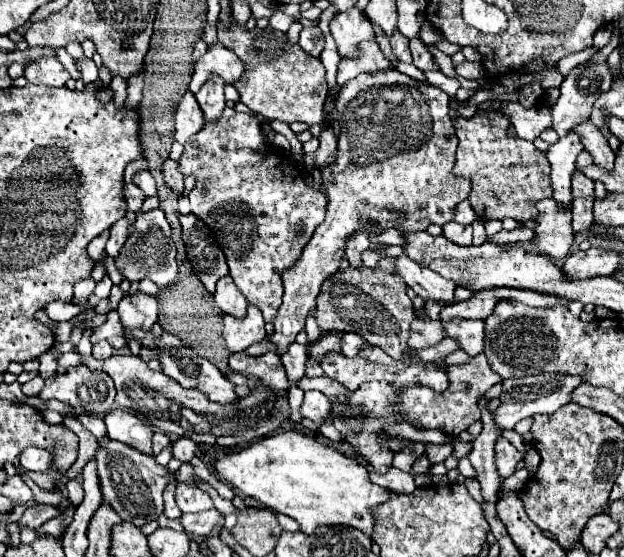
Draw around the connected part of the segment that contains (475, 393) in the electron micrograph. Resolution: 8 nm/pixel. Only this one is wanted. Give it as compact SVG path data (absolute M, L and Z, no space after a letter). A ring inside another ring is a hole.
M483 353L473 357L469 363L451 365L447 369L447 375L449 375L449 389L445 393L433 393L433 389L425 389L425 387L409 387L409 389L401 389L401 393L397 395L393 393L393 389L389 389L389 385L385 385L385 381L365 383L361 385L361 389L357 389L357 393L341 393L341 385L337 385L335 381L329 381L327 377L311 377L311 379L303 377L299 387L317 389L333 401L331 413L335 417L335 427L343 435L347 435L347 441L351 443L355 451L365 455L367 461L377 471L383 473L391 467L393 453L387 445L383 445L377 439L377 435L383 435L383 427L387 423L407 421L421 429L435 427L435 429L441 429L449 437L457 437L461 431L465 431L471 423L479 419L479 413L481 413L479 399L485 395L489 387L493 387L499 381L497 373L489 367Z

